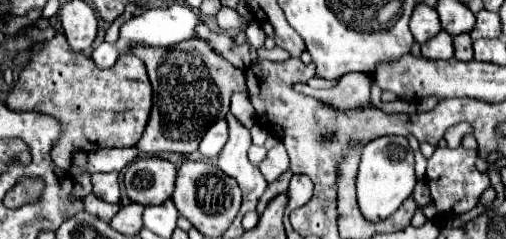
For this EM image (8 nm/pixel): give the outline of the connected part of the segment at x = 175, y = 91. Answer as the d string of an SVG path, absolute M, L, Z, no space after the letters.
M201 39L183 41L173 47L135 47L129 53L143 59L153 85L153 111L143 137L137 143L137 147L149 155L161 151L187 155L197 151L207 127L213 125L217 117L229 113L231 95L235 91L247 91L245 71L233 67Z

